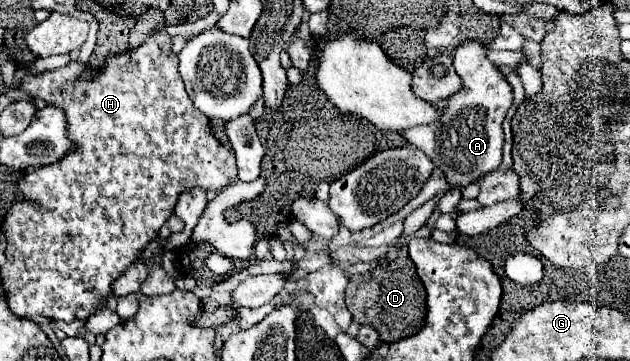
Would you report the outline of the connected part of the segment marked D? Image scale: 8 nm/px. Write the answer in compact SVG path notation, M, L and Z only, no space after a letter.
M402 246L398 258L388 266L350 278L346 286L346 306L358 324L374 326L384 342L398 342L422 330L426 320L426 290L408 256L408 248Z

